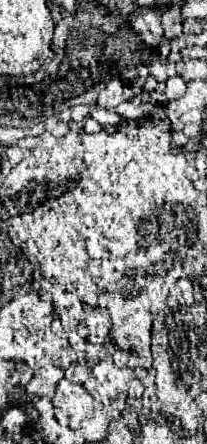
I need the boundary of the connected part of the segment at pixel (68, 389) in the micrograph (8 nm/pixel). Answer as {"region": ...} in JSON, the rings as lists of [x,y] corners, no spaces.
{"region":[[[62,378],[52,398],[52,406],[64,410],[70,418],[82,418],[94,410],[94,400],[82,384],[74,384]]]}

